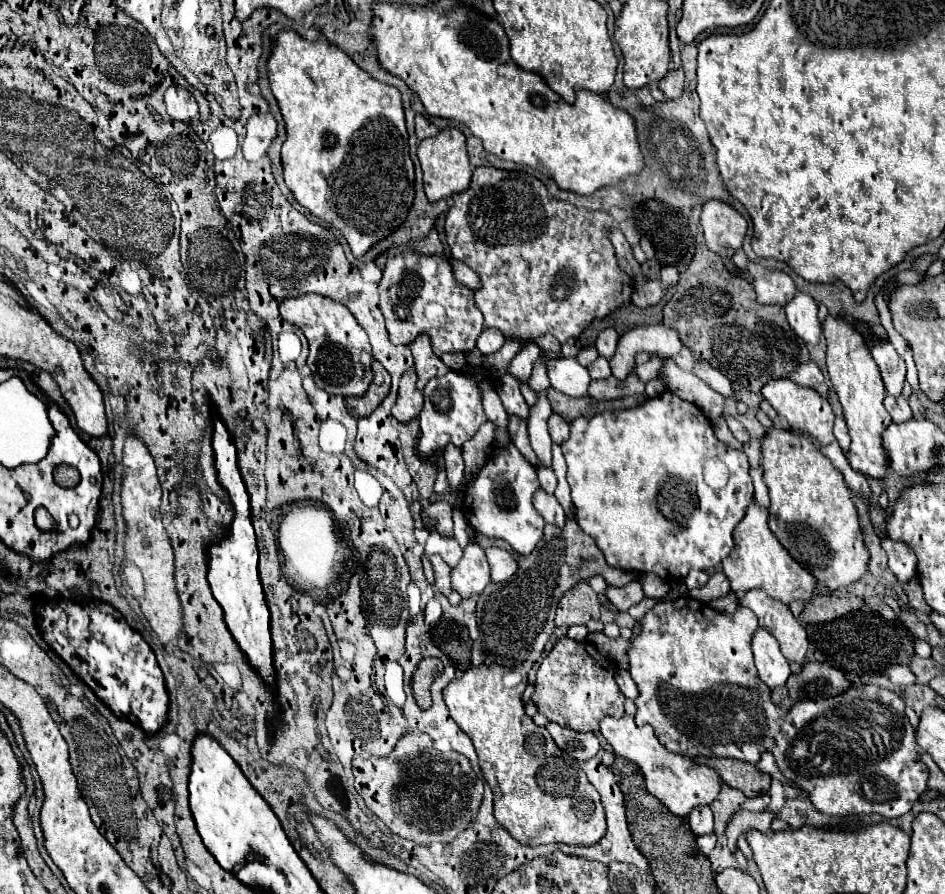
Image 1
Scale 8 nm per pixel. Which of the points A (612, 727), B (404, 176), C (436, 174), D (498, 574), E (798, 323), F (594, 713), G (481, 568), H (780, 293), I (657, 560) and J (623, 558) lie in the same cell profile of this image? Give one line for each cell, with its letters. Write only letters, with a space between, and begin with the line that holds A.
A
B
C
D
E
F
G
H
I J

